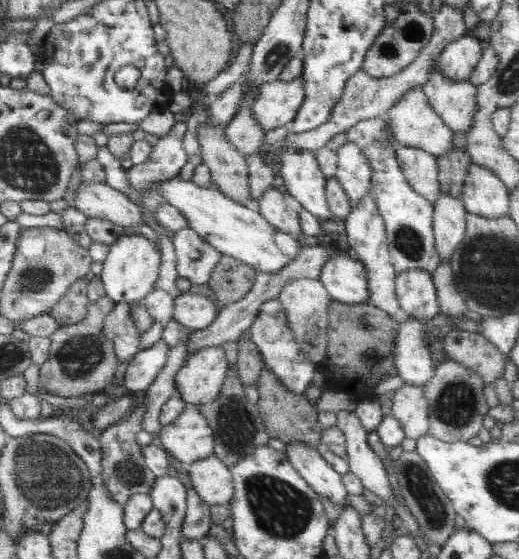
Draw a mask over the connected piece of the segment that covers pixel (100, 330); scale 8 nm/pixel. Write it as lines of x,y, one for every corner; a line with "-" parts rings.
105,296
89,305
88,315
72,325
62,325
50,337
52,338
49,358
39,369
41,388
51,394
62,397
85,397
94,393
109,391
109,384
119,370
114,342
104,333
105,318
115,308
115,302

